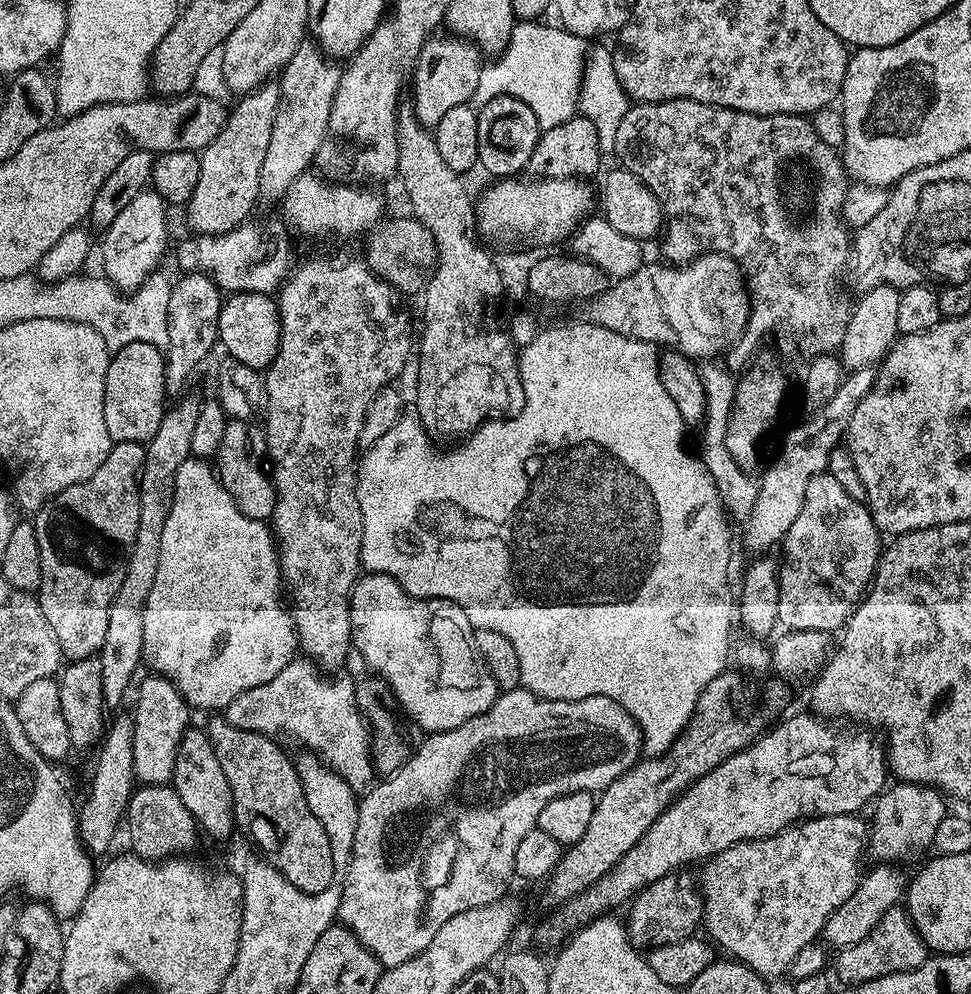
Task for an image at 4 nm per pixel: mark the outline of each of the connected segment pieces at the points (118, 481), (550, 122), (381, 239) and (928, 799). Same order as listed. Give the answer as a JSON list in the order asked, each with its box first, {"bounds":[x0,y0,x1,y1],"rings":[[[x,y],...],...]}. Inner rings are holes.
[{"bounds":[34,442,145,661],"rings":[[[138,442],[113,443],[106,462],[102,462],[100,469],[90,479],[83,480],[66,490],[62,490],[53,500],[47,500],[40,507],[39,512],[35,513],[34,523],[38,534],[38,554],[42,554],[42,582],[38,589],[40,609],[44,617],[46,617],[46,622],[50,622],[50,630],[54,632],[54,638],[58,640],[60,654],[65,661],[85,660],[91,656],[96,656],[105,641],[111,600],[118,593],[120,585],[122,585],[123,575],[126,574],[128,552],[134,546],[135,534],[138,531],[140,472],[143,470],[144,452],[145,445]]]},{"bounds":[474,22,590,130],"rings":[[[517,22],[512,27],[504,51],[493,59],[496,61],[489,68],[488,65],[481,67],[474,100],[481,105],[496,96],[513,96],[534,110],[541,130],[554,130],[554,126],[562,126],[562,122],[577,115],[584,61],[590,44],[585,37],[575,36],[562,26],[551,28],[544,23]]]},{"bounds":[365,216,436,295],"rings":[[[406,216],[406,218],[383,219],[375,228],[369,231],[366,242],[365,263],[382,277],[388,284],[391,284],[396,291],[406,295],[410,292],[419,293],[422,288],[422,281],[435,269],[436,266],[436,243],[422,226],[418,219]]]},{"bounds":[866,782,946,862],"rings":[[[896,782],[885,787],[876,797],[870,820],[870,835],[866,840],[867,855],[873,856],[876,862],[900,862],[907,852],[915,848],[928,848],[934,834],[946,814],[944,808],[945,793],[939,788],[930,788],[926,784],[906,784]]]}]

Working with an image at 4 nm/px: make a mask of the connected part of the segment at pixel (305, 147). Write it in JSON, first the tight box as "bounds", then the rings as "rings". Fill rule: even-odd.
{"bounds":[260,38,341,201],"rings":[[[306,38],[294,50],[290,62],[279,73],[280,101],[274,118],[274,130],[270,130],[270,147],[262,162],[260,194],[266,201],[283,201],[284,195],[298,177],[305,175],[312,159],[326,144],[330,110],[334,106],[334,94],[338,94],[341,65],[328,53],[321,50],[319,44]]]}

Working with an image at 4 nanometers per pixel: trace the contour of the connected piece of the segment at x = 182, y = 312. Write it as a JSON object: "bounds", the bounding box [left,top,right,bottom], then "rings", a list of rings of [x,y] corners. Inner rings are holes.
{"bounds":[164,272,222,398],"rings":[[[189,272],[179,277],[172,285],[172,293],[169,302],[169,344],[164,349],[164,390],[169,397],[176,398],[184,391],[192,380],[192,375],[200,368],[200,363],[212,352],[212,347],[217,347],[218,333],[216,324],[220,320],[220,305],[222,303],[222,293],[211,278],[199,272]]]}

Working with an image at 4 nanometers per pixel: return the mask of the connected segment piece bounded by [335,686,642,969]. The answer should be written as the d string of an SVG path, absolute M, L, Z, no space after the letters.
M523 686L509 692L500 692L490 710L478 714L478 718L470 718L470 722L462 722L462 726L454 730L433 732L421 739L402 770L381 779L381 784L373 783L363 793L358 804L358 826L354 834L350 866L342 878L344 889L340 892L340 905L335 912L339 923L348 928L358 938L358 942L362 942L362 946L369 948L385 969L410 962L410 958L430 946L430 938L434 938L434 934L438 934L438 930L442 930L450 918L471 908L493 904L507 893L504 891L507 890L508 883L514 880L514 850L518 850L518 842L522 842L522 838L526 838L526 834L530 834L530 830L536 827L536 819L538 814L542 814L542 806L546 806L546 802L571 792L603 792L606 786L610 786L610 782L631 770L641 754L642 737L636 720L610 698L591 696L581 700L543 700Z

